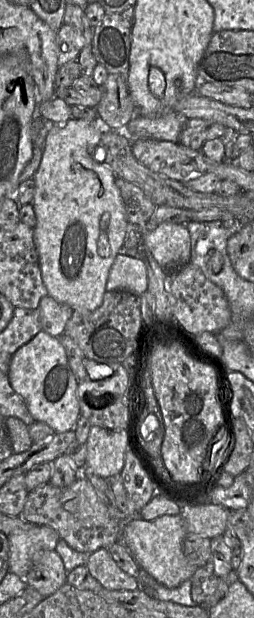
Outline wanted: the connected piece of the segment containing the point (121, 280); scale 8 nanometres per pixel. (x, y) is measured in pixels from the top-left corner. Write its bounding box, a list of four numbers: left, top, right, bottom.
[107,254,148,296]

